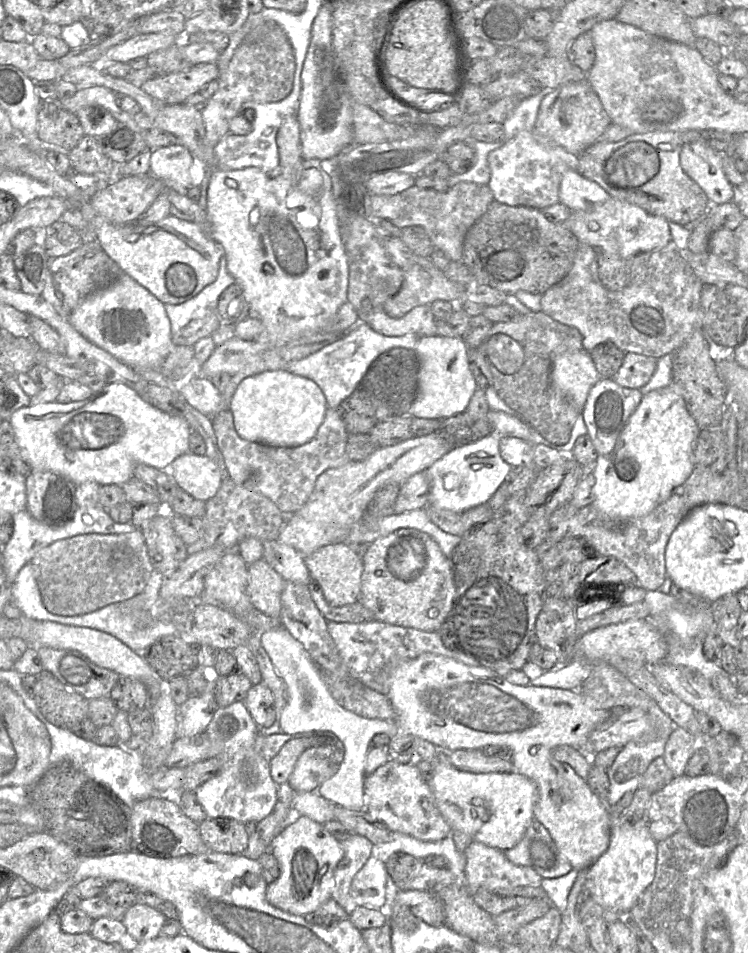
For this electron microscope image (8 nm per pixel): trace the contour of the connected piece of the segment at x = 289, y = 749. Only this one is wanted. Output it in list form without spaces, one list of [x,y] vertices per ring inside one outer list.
[[[297,737],[286,742],[269,760],[271,776],[277,785],[287,783],[302,752],[310,745],[308,737]]]

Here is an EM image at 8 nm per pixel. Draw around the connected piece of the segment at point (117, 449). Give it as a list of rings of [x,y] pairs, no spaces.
[[[107,383],[101,392],[70,403],[33,403],[15,411],[8,419],[16,443],[32,471],[48,471],[70,479],[75,485],[92,481],[99,485],[123,485],[134,477],[137,464],[169,470],[175,459],[189,451],[191,428],[183,417],[166,413],[143,399],[123,383]]]

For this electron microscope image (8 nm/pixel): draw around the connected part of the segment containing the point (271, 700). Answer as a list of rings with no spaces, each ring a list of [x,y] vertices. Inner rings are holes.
[[[263,682],[250,688],[245,698],[245,705],[259,728],[269,728],[275,722],[275,698]]]

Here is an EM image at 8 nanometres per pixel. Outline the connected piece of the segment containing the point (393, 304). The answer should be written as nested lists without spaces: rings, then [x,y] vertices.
[[[416,257],[414,263],[404,270],[404,279],[399,292],[384,304],[385,312],[391,317],[401,317],[414,307],[430,305],[433,301],[443,300],[454,303],[465,299],[466,286],[449,280],[429,258]]]

